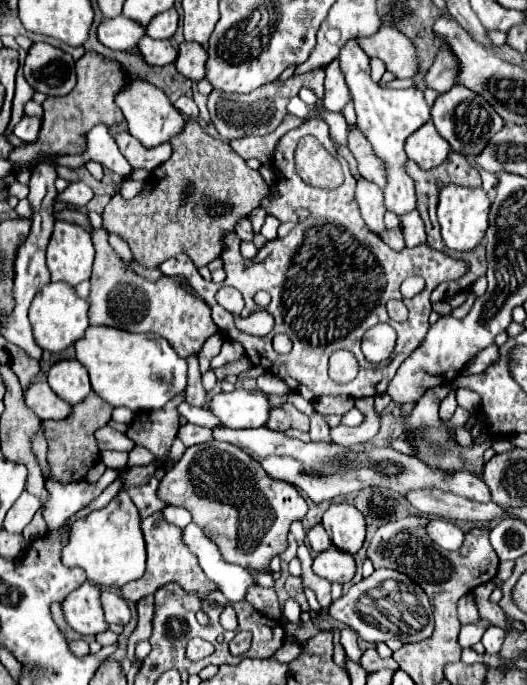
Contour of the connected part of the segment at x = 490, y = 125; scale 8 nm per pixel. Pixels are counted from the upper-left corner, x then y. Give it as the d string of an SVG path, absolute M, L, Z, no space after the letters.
M454 86L446 94L440 94L430 114L432 114L432 122L436 130L440 132L444 140L448 140L452 150L468 158L476 158L486 148L490 138L504 126L504 120L482 96L476 96L476 92L468 92L468 88L460 88L460 86Z

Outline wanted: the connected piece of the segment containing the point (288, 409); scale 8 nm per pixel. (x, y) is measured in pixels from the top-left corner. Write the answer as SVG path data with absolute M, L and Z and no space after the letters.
M286 404L282 408L272 408L270 410L270 420L268 428L272 430L302 430L308 432L310 429L310 418L296 410L292 404Z

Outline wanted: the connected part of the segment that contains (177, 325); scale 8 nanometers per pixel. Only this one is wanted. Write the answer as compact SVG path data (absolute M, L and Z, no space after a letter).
M104 228L94 230L92 240L96 246L96 260L90 278L90 324L114 326L126 332L154 332L166 338L178 356L198 356L206 338L216 334L218 328L212 324L208 304L196 298L188 280L184 276L162 276L160 280L150 282L120 260L120 256L108 244L108 234Z

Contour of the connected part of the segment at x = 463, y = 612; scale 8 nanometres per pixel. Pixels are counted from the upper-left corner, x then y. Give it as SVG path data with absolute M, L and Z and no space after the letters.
M466 594L458 600L458 618L462 624L470 624L480 620L478 612L476 612L476 604L472 602L472 594Z

